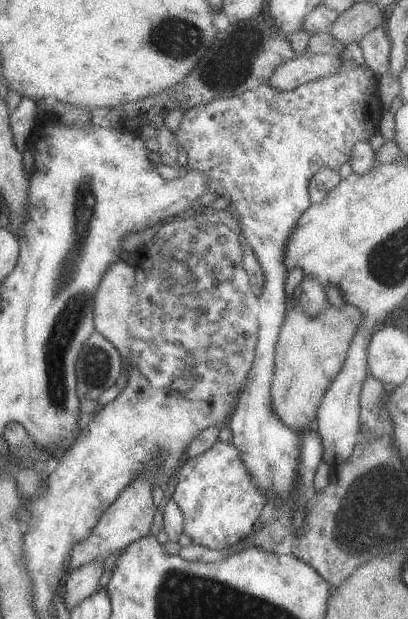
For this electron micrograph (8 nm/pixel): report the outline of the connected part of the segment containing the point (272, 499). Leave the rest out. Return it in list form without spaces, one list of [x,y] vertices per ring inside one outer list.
[[[345,58],[340,63],[340,69],[334,75],[320,77],[314,81],[298,85],[290,91],[278,91],[268,83],[260,83],[258,87],[249,89],[240,95],[226,99],[210,100],[200,105],[195,105],[182,112],[182,119],[178,127],[172,131],[176,143],[186,152],[187,171],[200,171],[206,175],[206,189],[210,193],[224,196],[229,200],[226,210],[230,211],[238,221],[238,229],[242,241],[254,253],[262,273],[264,283],[257,295],[257,323],[258,331],[253,351],[253,362],[246,374],[242,387],[236,393],[234,411],[228,416],[226,427],[230,430],[229,442],[236,447],[240,461],[244,463],[252,483],[264,493],[263,518],[259,530],[254,532],[246,547],[238,548],[234,553],[246,549],[262,549],[270,555],[274,554],[277,546],[285,537],[292,536],[292,501],[290,491],[296,477],[298,465],[298,437],[292,433],[274,413],[272,413],[269,385],[272,377],[272,361],[274,361],[274,345],[278,329],[289,307],[285,299],[283,281],[286,268],[282,265],[282,255],[290,233],[298,217],[309,206],[308,182],[310,177],[320,167],[337,169],[349,161],[350,149],[358,141],[367,141],[371,135],[379,131],[379,121],[382,119],[382,107],[378,99],[377,81],[374,73],[361,65],[356,65],[350,58]]]

